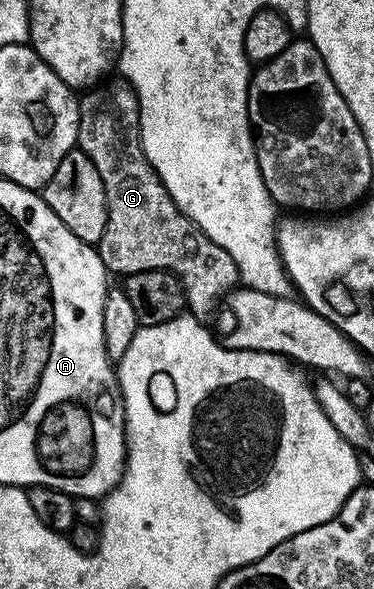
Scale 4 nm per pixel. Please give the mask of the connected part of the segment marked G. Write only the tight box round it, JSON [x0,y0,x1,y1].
[78,76,240,320]

